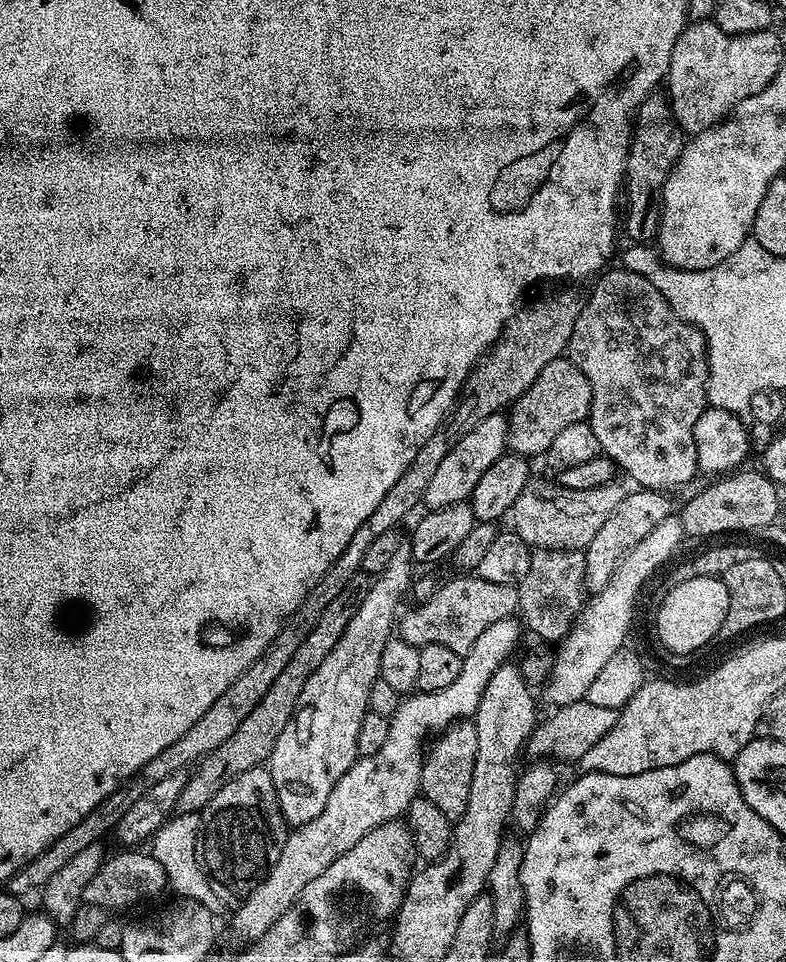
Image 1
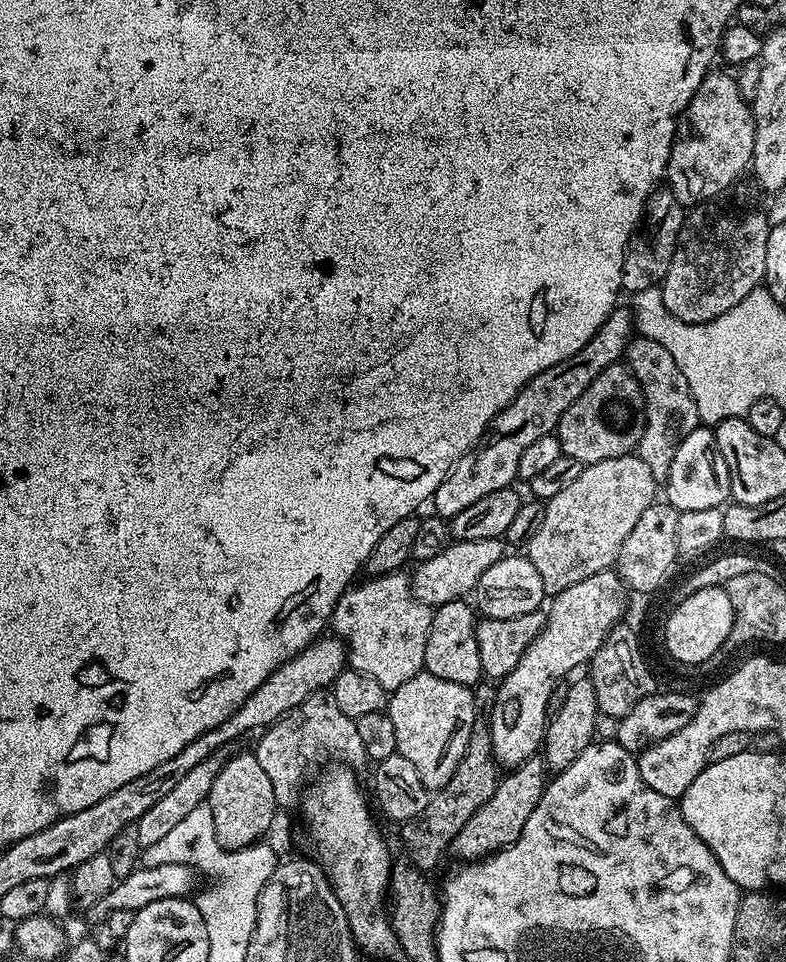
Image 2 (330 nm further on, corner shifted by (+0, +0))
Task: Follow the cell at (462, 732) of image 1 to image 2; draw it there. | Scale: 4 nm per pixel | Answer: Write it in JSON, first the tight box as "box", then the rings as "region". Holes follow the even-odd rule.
{"box":[386,670,478,790],"region":[[[426,670],[410,678],[410,682],[402,682],[402,686],[391,689],[386,711],[390,722],[394,722],[394,734],[398,738],[396,751],[413,764],[414,770],[418,770],[418,778],[422,778],[429,790],[446,786],[450,778],[454,778],[454,770],[458,770],[458,762],[462,762],[466,754],[472,728],[478,719],[476,696],[472,692],[475,691],[467,684],[438,678]]]}

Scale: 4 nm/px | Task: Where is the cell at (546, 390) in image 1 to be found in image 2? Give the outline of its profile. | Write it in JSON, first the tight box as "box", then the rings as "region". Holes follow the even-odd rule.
{"box":[554,362,644,466],"region":[[[617,362],[602,370],[602,374],[598,374],[598,378],[594,378],[594,382],[590,382],[590,386],[582,390],[582,394],[572,403],[570,410],[562,414],[554,434],[560,439],[560,450],[563,455],[574,458],[582,466],[587,466],[594,462],[602,462],[606,458],[618,458],[635,453],[639,449],[643,429],[644,391],[632,371],[623,363]]]}

